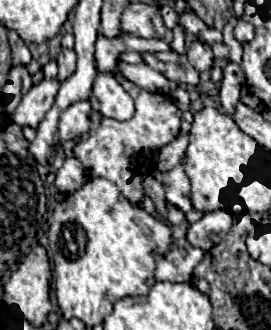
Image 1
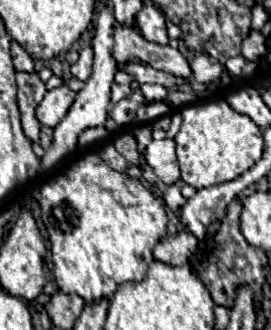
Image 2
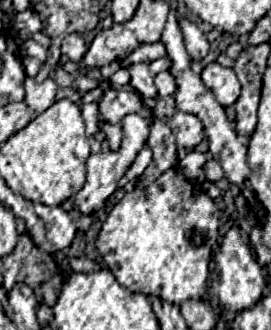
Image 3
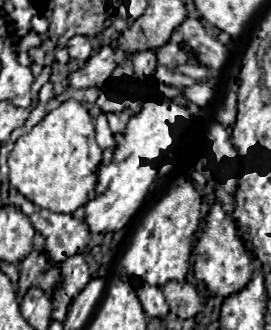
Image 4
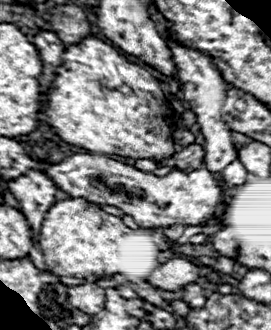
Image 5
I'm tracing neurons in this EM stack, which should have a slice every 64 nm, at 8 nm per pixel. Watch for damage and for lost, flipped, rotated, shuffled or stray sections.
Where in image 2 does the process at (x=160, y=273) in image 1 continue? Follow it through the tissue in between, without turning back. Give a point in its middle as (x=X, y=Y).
(x=173, y=251)

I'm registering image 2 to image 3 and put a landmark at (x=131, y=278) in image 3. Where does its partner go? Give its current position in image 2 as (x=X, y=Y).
(x=132, y=264)

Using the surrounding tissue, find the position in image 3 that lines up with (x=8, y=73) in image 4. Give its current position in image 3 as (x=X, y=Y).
(x=3, y=69)

